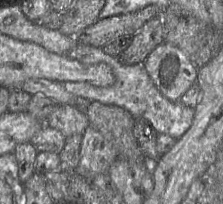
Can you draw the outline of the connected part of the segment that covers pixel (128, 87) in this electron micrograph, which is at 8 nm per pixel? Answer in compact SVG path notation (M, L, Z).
M90 46L90 54L84 58L85 64L105 63L113 71L116 81L110 87L97 87L87 82L64 82L64 88L77 96L89 101L98 101L106 105L115 105L128 111L135 119L146 120L157 133L170 135L178 140L190 128L195 108L188 107L179 101L166 98L155 86L145 69L144 63L125 65L118 57L103 52L102 47Z

